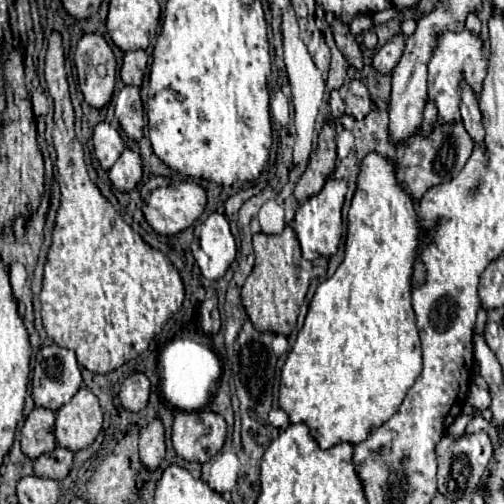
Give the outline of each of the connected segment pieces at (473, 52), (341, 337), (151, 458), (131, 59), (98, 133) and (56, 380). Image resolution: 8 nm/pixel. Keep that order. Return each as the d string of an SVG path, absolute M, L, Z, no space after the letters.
M468 29L464 31L444 31L436 39L436 47L428 61L428 101L436 105L436 123L456 125L460 121L460 103L462 103L462 83L470 85L474 95L480 97L482 83L488 73L488 47L482 35L476 35Z
M378 153L364 157L358 175L358 189L348 211L348 235L344 261L336 273L318 285L304 327L288 353L282 375L278 405L286 411L290 423L306 423L320 449L338 443L358 445L366 441L372 429L384 425L400 407L406 391L422 371L422 351L410 303L412 263L420 247L420 227L412 199L394 179L394 167Z
M154 419L140 433L140 461L146 469L156 469L164 459L164 425L162 419Z
M136 49L136 51L128 51L124 55L124 63L120 69L120 77L126 85L136 85L140 87L144 73L148 67L148 55L144 49Z
M106 121L98 123L94 129L94 153L96 159L100 161L100 167L108 171L122 151L124 151L124 139L120 131Z
M56 343L44 345L38 351L32 377L32 397L36 405L56 411L76 395L80 385L82 375L74 351L58 347Z

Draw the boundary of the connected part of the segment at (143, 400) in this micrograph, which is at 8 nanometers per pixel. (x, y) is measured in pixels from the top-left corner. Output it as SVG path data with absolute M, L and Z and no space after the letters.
M134 373L130 375L122 387L120 387L120 403L128 409L128 411L140 411L146 407L148 403L148 395L150 395L150 381L144 373Z

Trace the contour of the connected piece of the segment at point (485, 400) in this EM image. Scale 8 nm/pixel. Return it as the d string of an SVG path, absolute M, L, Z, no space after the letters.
M470 385L470 395L466 397L466 401L470 403L470 405L474 405L476 409L480 409L480 411L486 411L488 407L490 407L490 393L486 391L486 389L480 389L478 385Z

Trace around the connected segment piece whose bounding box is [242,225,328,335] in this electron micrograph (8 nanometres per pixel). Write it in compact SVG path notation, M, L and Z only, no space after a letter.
M286 225L284 231L278 235L256 233L252 243L254 243L254 253L256 253L256 263L250 277L246 279L242 287L242 305L258 331L290 335L292 329L296 327L296 319L304 303L310 279L318 277L320 267L324 275L328 269L328 261L324 257L318 263L306 261L302 257L296 233L290 225Z

